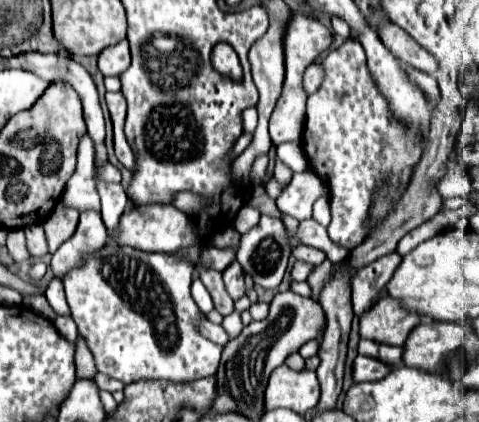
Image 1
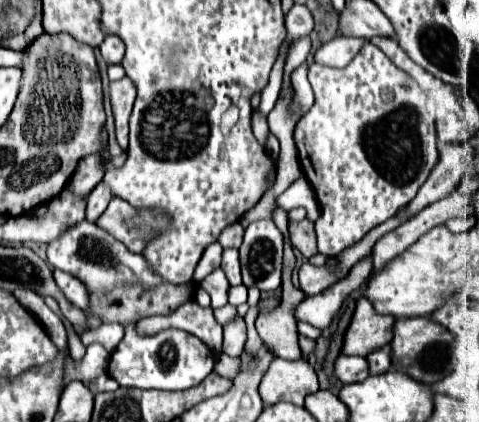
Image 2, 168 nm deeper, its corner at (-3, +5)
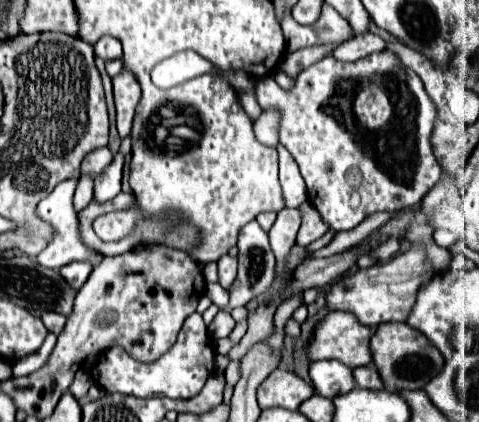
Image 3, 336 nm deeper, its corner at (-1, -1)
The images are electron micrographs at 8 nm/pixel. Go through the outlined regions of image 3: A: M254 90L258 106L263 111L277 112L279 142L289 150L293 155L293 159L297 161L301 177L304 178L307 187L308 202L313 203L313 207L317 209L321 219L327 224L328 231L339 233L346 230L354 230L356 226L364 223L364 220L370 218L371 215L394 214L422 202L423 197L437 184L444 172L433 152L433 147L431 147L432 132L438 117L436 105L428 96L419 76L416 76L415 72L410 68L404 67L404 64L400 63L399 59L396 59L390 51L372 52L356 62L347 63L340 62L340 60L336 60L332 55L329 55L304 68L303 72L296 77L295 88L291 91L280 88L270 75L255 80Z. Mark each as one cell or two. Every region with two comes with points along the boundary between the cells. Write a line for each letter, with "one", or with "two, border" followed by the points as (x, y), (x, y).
A: one

